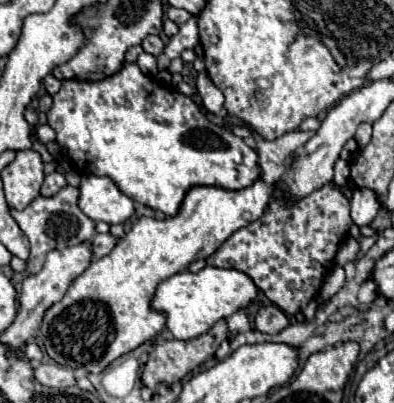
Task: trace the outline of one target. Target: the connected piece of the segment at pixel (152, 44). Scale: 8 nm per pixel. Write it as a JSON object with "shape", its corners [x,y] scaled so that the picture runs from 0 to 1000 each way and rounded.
{"shape":[[[371,89],[371,99],[360,99],[360,119],[365,129],[401,139],[416,124],[416,104],[406,99],[406,89]]]}

